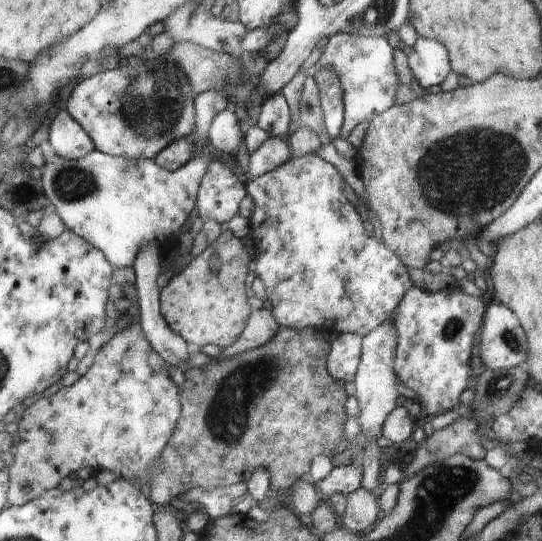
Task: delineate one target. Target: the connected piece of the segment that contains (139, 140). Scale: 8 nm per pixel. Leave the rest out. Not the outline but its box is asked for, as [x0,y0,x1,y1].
[66,55,195,158]

